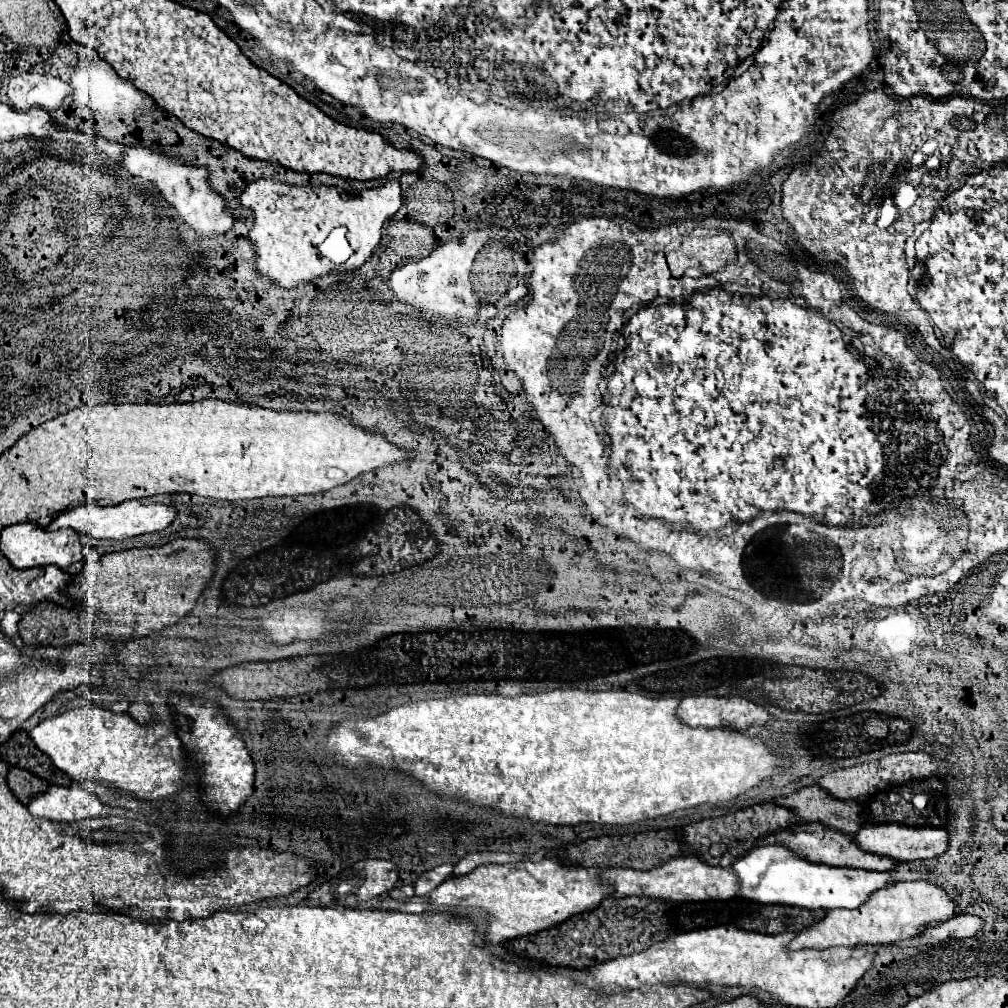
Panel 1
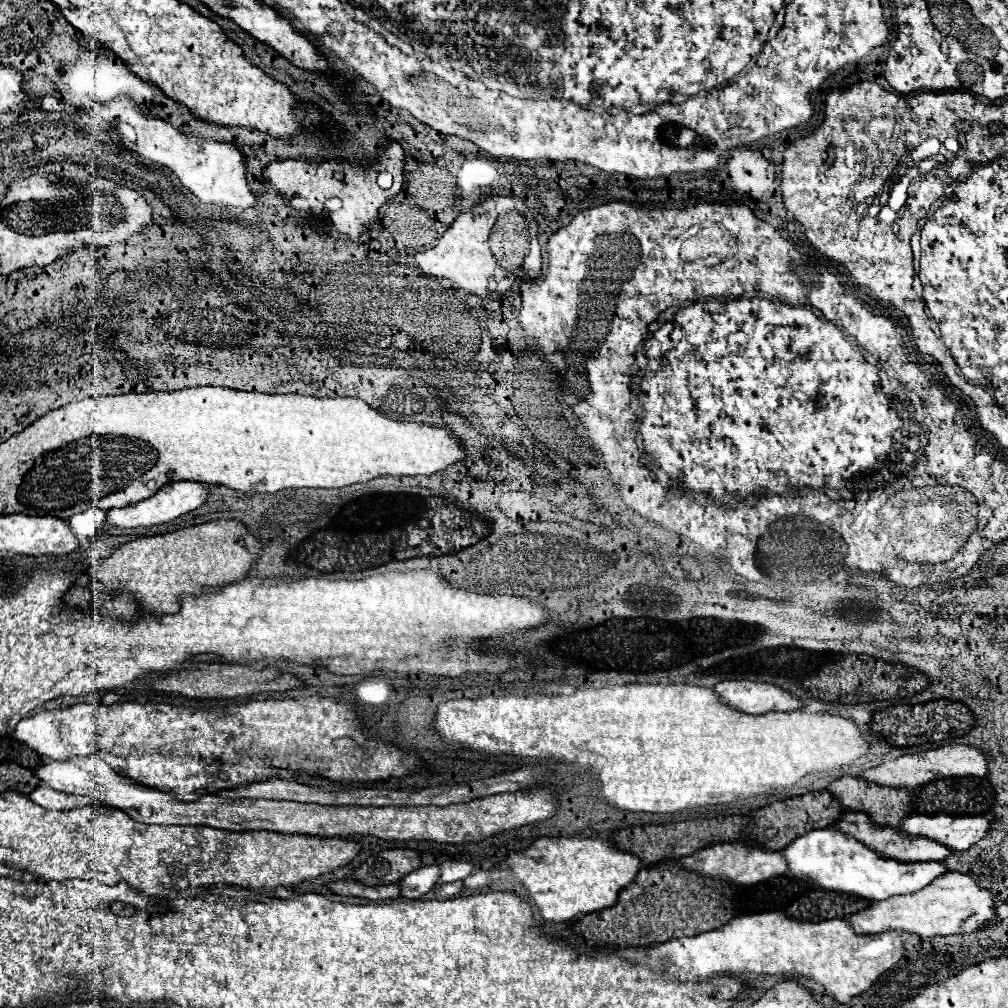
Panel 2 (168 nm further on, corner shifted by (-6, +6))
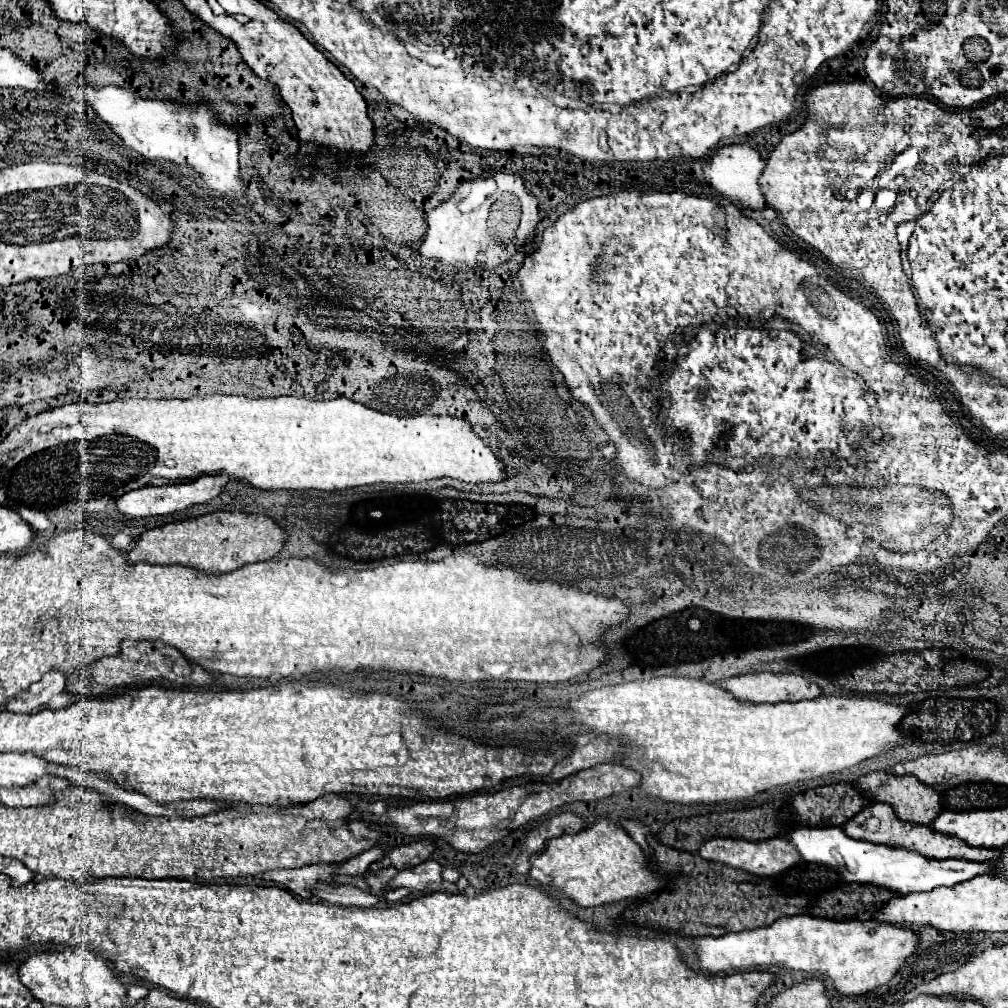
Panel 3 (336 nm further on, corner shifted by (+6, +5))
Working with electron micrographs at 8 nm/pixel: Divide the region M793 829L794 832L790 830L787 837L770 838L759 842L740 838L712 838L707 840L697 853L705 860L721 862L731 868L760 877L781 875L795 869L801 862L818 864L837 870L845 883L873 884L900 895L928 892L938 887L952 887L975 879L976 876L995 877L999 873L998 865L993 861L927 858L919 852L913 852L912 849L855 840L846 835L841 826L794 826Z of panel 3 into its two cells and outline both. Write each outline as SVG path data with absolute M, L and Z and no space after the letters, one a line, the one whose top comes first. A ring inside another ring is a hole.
M794 826L794 832L788 832L790 843L801 854L801 861L837 870L845 883L873 884L887 888L900 895L913 892L928 892L938 887L952 887L965 883L976 876L995 877L999 873L998 865L993 861L975 862L961 858L936 860L927 858L912 849L892 847L884 844L872 844L864 840L855 840L846 835L841 826Z
M776 837L759 842L750 842L740 838L712 838L697 852L702 858L708 861L721 862L722 864L749 872L760 877L774 877L791 871L801 864L801 854L793 846L788 837Z

